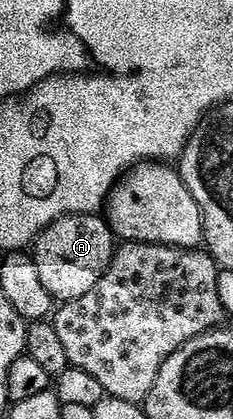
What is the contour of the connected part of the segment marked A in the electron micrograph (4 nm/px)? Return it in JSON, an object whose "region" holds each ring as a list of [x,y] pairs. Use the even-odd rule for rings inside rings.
{"region":[[[100,214],[96,215],[65,215],[37,238],[35,258],[39,277],[43,277],[43,285],[47,293],[57,301],[68,301],[83,297],[83,293],[91,293],[95,285],[105,276],[105,271],[111,265],[115,254],[115,236],[108,222]]]}

